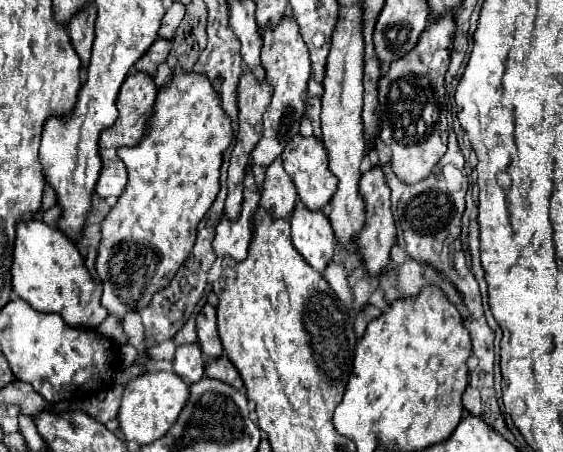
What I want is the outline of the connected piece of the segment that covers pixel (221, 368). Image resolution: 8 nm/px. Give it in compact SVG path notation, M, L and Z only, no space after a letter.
M221 355L221 357L217 357L217 359L207 359L205 375L211 377L211 379L229 383L229 385L235 387L235 389L243 389L243 387L245 387L243 381L241 381L239 371L233 367L233 363L229 361L227 355Z

